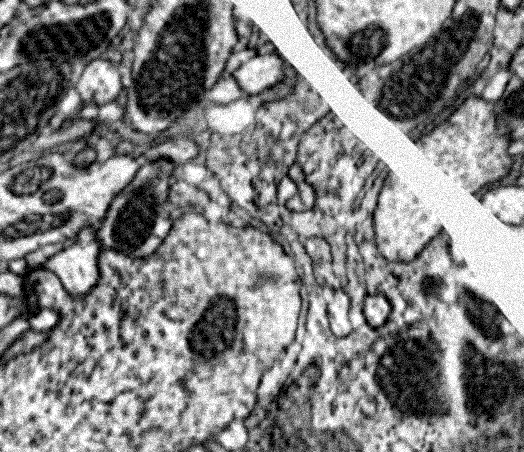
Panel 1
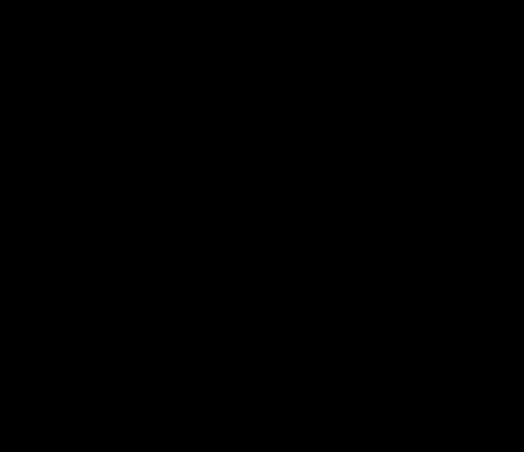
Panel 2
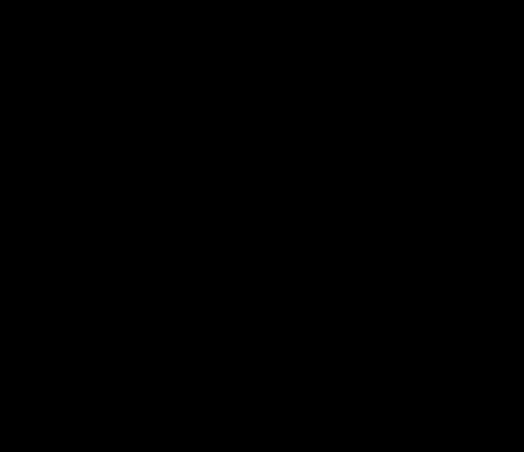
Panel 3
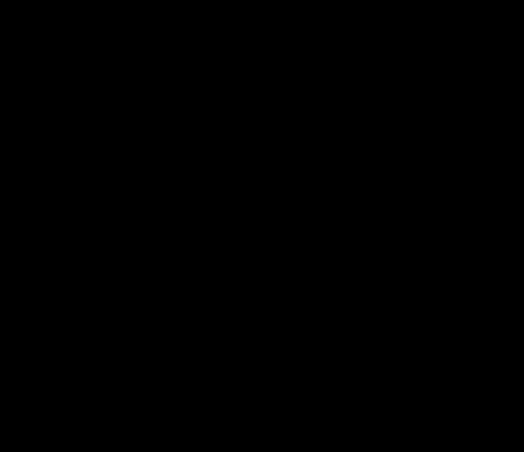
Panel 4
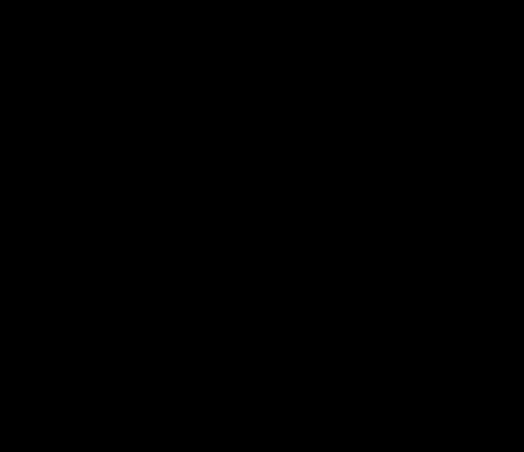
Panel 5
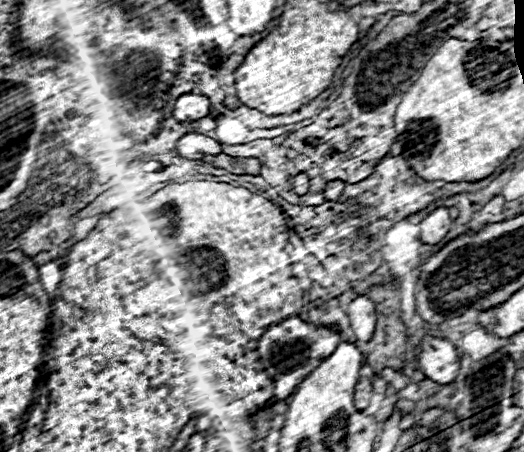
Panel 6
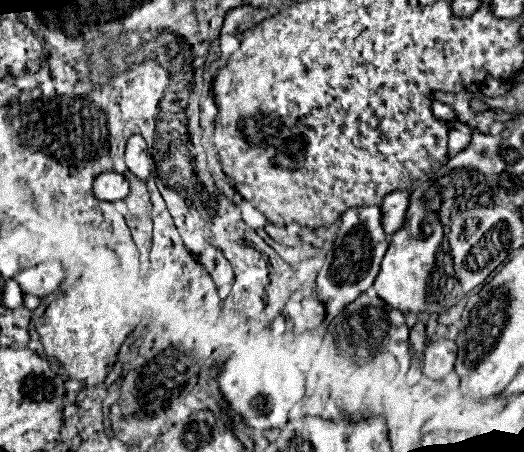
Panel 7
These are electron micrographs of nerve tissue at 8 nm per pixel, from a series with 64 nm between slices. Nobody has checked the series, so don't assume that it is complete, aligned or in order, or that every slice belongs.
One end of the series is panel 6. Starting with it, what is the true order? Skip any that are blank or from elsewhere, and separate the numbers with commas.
6, 1, 7

